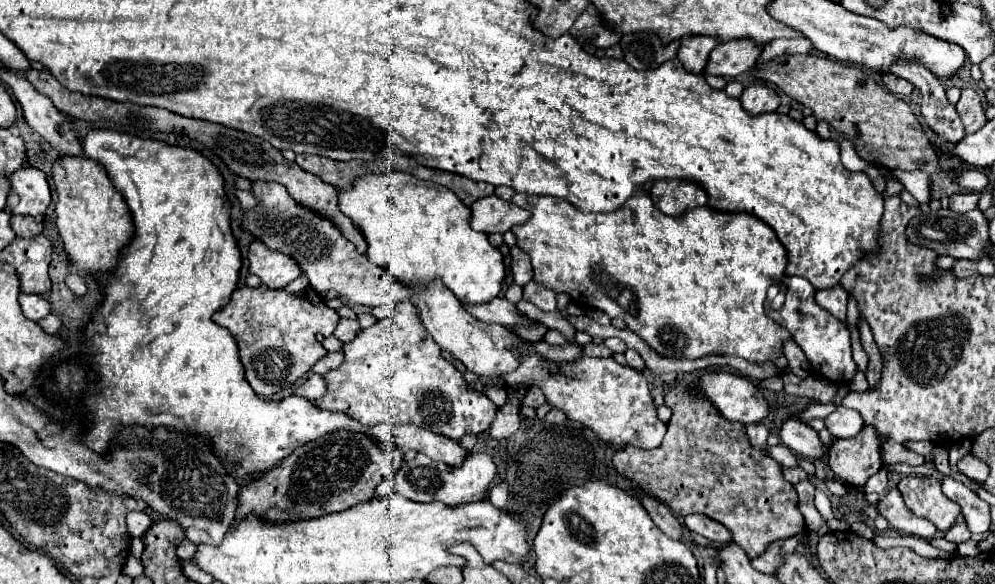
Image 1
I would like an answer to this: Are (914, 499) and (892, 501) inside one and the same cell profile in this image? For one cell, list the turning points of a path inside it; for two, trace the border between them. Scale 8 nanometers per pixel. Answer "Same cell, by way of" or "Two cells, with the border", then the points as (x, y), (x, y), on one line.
Two cells, with the border (897, 487), (903, 496), (905, 505), (917, 517), (922, 517), (933, 523), (938, 530)

